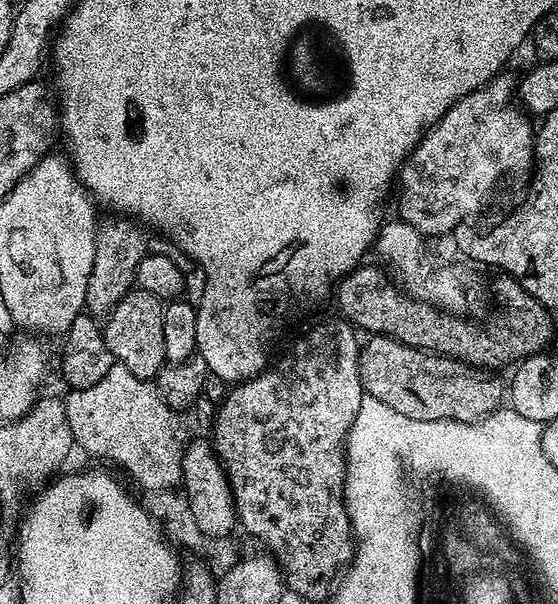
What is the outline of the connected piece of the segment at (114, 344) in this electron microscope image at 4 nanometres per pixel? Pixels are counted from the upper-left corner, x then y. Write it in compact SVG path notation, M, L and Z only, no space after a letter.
M139 288L131 289L107 315L103 323L106 348L110 348L113 359L140 379L155 379L166 364L166 344L162 341L162 312L165 303L158 296Z

